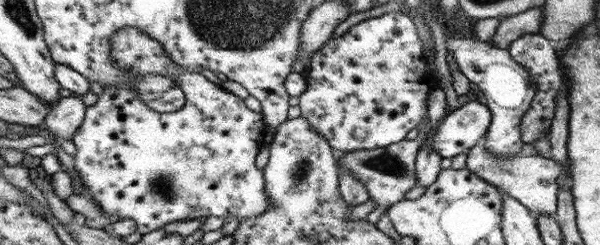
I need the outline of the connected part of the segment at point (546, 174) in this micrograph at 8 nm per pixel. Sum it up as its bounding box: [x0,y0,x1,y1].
[467,143,570,214]

